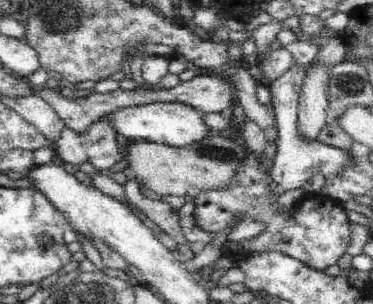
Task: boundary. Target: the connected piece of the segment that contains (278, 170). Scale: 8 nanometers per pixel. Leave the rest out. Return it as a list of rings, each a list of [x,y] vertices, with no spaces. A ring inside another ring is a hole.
[[[295,59],[292,65],[288,67],[286,73],[282,73],[276,81],[268,85],[271,91],[272,99],[270,107],[276,116],[277,134],[277,151],[273,157],[273,168],[269,171],[272,178],[272,190],[278,194],[278,197],[287,189],[296,189],[301,187],[302,183],[310,179],[314,175],[335,175],[340,173],[342,169],[346,169],[346,165],[350,165],[353,156],[349,150],[341,149],[335,146],[327,145],[317,139],[308,140],[300,134],[299,126],[299,97],[301,87],[305,77],[305,68],[307,65],[297,63]]]

